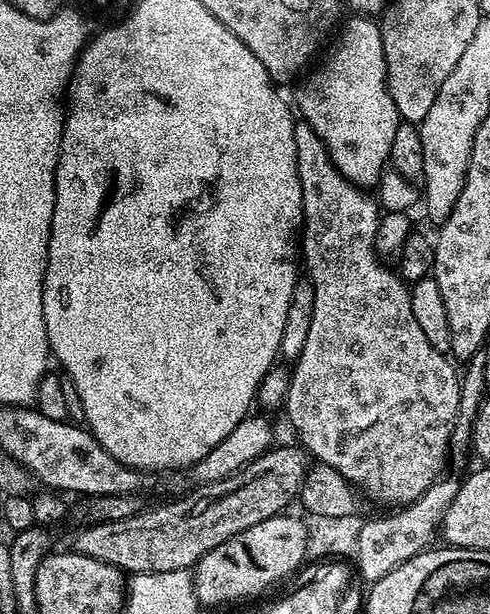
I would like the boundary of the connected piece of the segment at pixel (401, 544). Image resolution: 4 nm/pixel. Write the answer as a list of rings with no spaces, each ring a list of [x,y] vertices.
[[[440,476],[426,491],[408,506],[386,512],[383,518],[374,518],[371,522],[363,521],[359,528],[359,540],[352,551],[352,557],[358,561],[358,570],[366,584],[379,582],[388,572],[392,572],[400,564],[412,560],[417,554],[431,545],[436,538],[436,527],[441,523],[444,512],[456,500],[456,492],[460,492],[461,481],[456,477]]]

